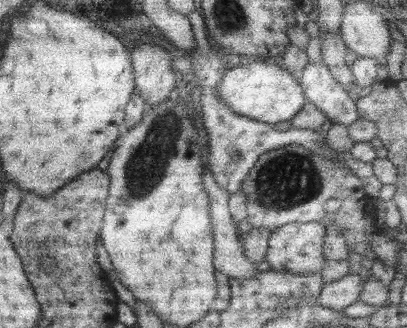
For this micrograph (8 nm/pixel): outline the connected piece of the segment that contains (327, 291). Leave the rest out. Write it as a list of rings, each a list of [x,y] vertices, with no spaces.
[[[357,273],[343,275],[323,284],[316,300],[324,308],[342,312],[345,307],[358,299],[363,282]]]

